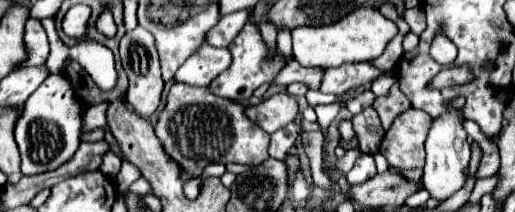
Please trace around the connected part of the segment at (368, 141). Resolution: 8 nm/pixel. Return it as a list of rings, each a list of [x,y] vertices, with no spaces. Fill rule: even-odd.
[[[367,108],[359,114],[355,114],[351,118],[351,122],[359,136],[359,150],[367,152],[367,154],[375,154],[379,150],[379,142],[381,142],[383,134],[385,134],[377,112],[373,108]]]

